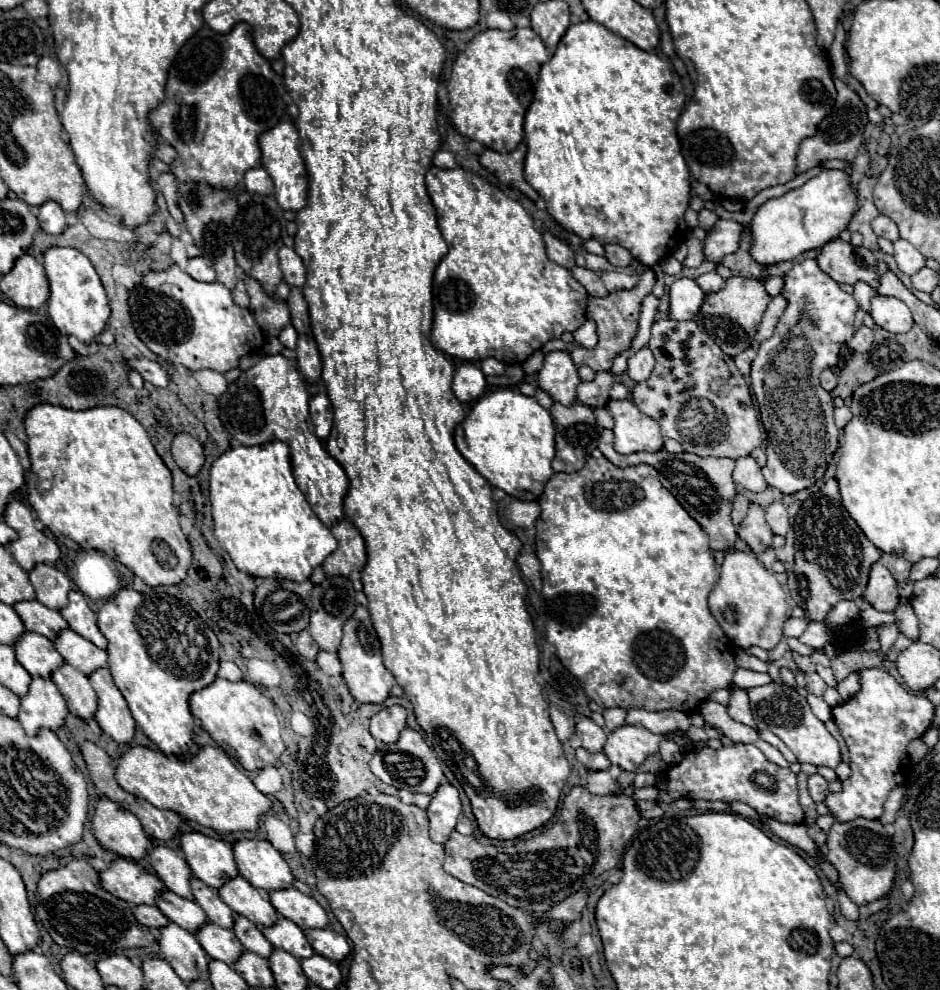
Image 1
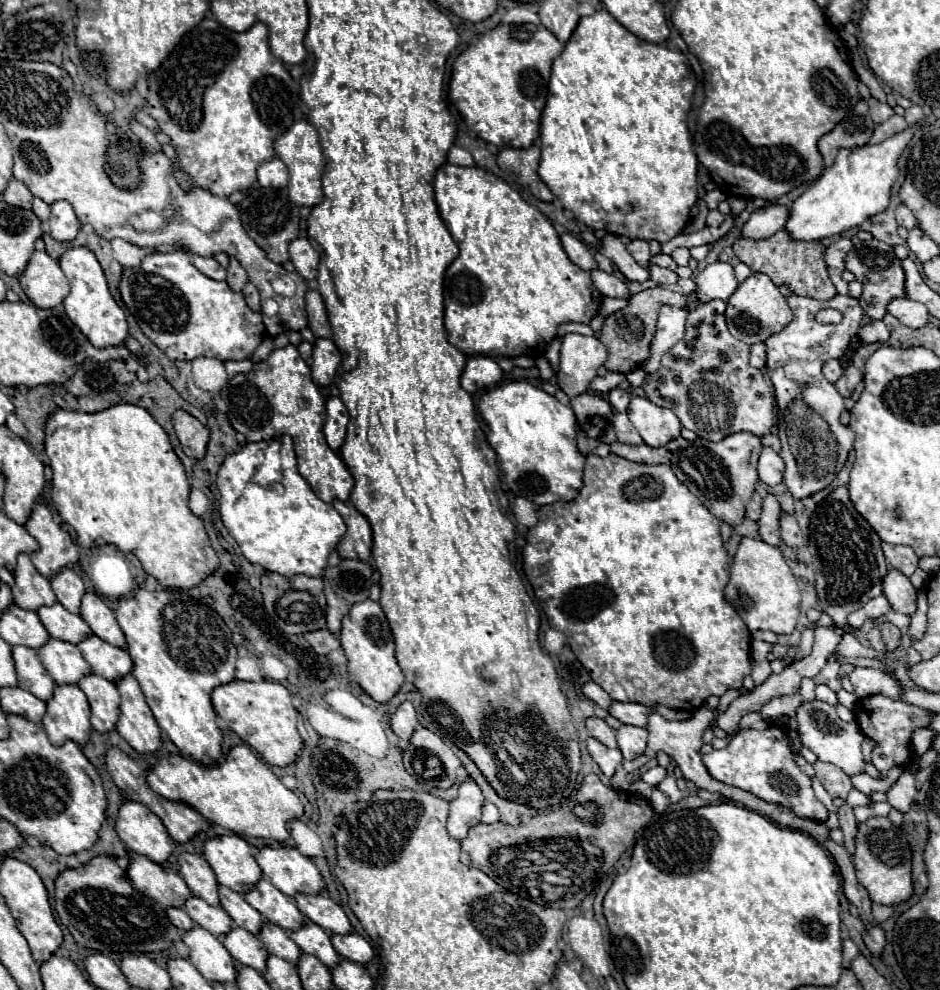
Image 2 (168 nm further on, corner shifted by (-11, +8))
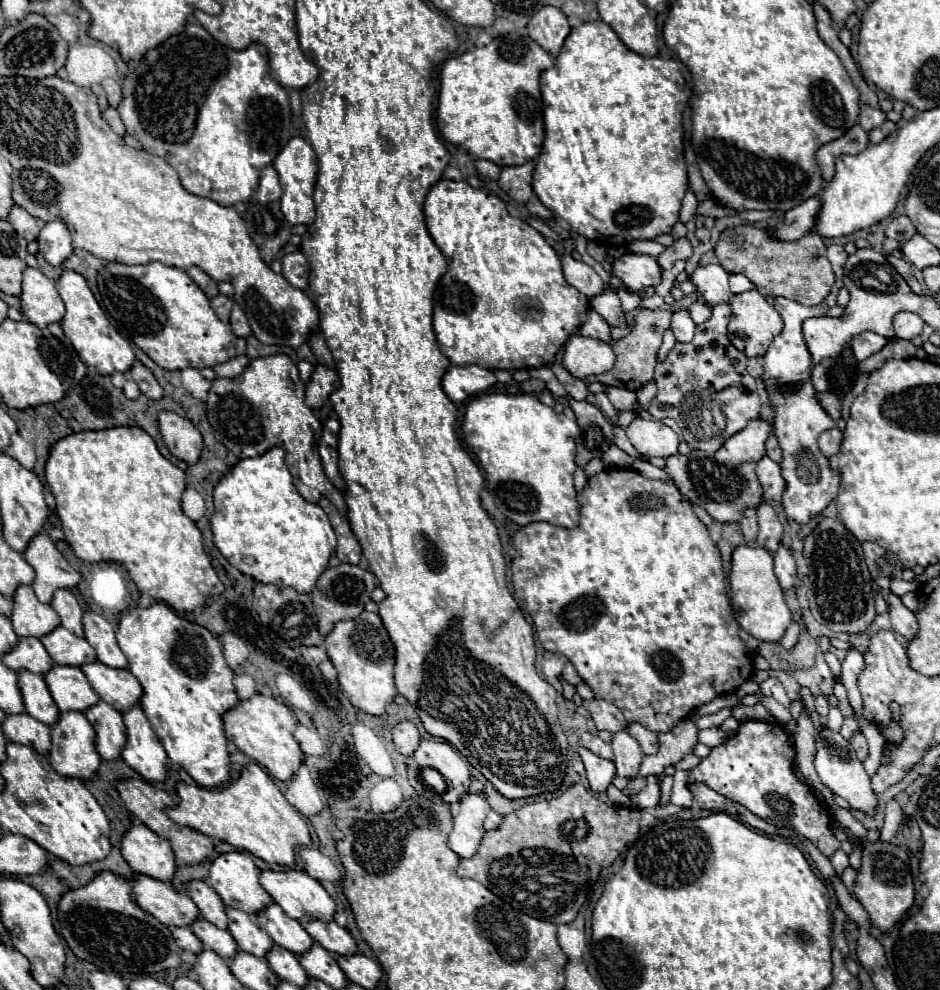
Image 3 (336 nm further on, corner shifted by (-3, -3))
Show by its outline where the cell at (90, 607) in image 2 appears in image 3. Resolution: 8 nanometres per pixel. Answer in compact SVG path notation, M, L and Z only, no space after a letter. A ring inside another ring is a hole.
M85 611L83 613L83 631L85 631L85 639L89 641L89 645L97 651L97 659L101 663L115 667L115 669L127 667L127 659L121 653L117 639L115 639L115 631L103 619L103 615L99 615L95 611Z

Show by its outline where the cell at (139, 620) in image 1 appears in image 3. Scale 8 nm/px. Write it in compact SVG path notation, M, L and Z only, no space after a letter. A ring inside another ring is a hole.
M153 603L153 605L147 607L147 609L133 607L133 609L121 613L119 627L117 627L117 643L119 643L123 655L125 655L127 661L129 661L129 671L139 679L139 683L141 683L141 687L143 687L143 695L141 695L141 699L139 699L139 705L141 705L141 709L145 711L145 715L147 715L147 719L149 719L149 723L151 723L151 729L153 729L153 731L157 733L157 737L161 739L161 743L163 743L165 753L169 755L169 759L171 759L173 763L181 765L181 767L193 777L193 781L195 781L197 785L201 785L201 787L217 787L217 785L225 783L225 781L229 779L229 753L227 753L227 747L225 747L227 737L225 737L225 731L223 731L221 715L223 715L225 711L229 711L231 707L235 707L235 705L239 703L239 697L237 697L235 687L233 687L233 675L235 675L235 673L229 669L229 665L227 665L225 659L223 659L219 639L217 639L209 629L205 629L205 627L201 627L201 625L197 625L197 623L191 623L191 621L187 621L185 617L179 617L169 605L165 605L165 603Z

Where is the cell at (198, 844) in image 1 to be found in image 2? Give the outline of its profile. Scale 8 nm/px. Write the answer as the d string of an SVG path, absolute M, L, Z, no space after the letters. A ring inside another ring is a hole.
M237 834L207 840L203 856L213 868L217 882L233 892L247 894L263 878L263 872L255 862L255 848Z

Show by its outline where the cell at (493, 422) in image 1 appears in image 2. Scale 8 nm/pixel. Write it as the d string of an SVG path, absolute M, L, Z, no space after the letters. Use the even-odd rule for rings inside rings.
M525 380L509 382L505 386L495 386L481 396L479 412L487 422L489 434L487 440L495 448L499 462L505 468L507 486L517 496L527 496L537 506L555 504L555 502L571 502L577 498L583 488L583 466L585 456L577 448L577 418L569 406L563 406L555 396L537 388Z

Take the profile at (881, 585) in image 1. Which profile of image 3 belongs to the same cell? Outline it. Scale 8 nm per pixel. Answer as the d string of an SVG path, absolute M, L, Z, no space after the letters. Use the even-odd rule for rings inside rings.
M895 593L887 595L887 605L889 605L889 617L891 617L891 625L895 633L901 633L907 639L913 639L917 633L917 619L915 613L911 613L901 597L897 597Z

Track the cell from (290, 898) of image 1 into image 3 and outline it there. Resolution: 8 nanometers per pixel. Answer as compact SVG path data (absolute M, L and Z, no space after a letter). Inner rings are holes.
M311 919L305 925L305 931L327 951L337 955L353 955L357 951L353 937L347 933L347 929L339 927L335 921L317 921Z

